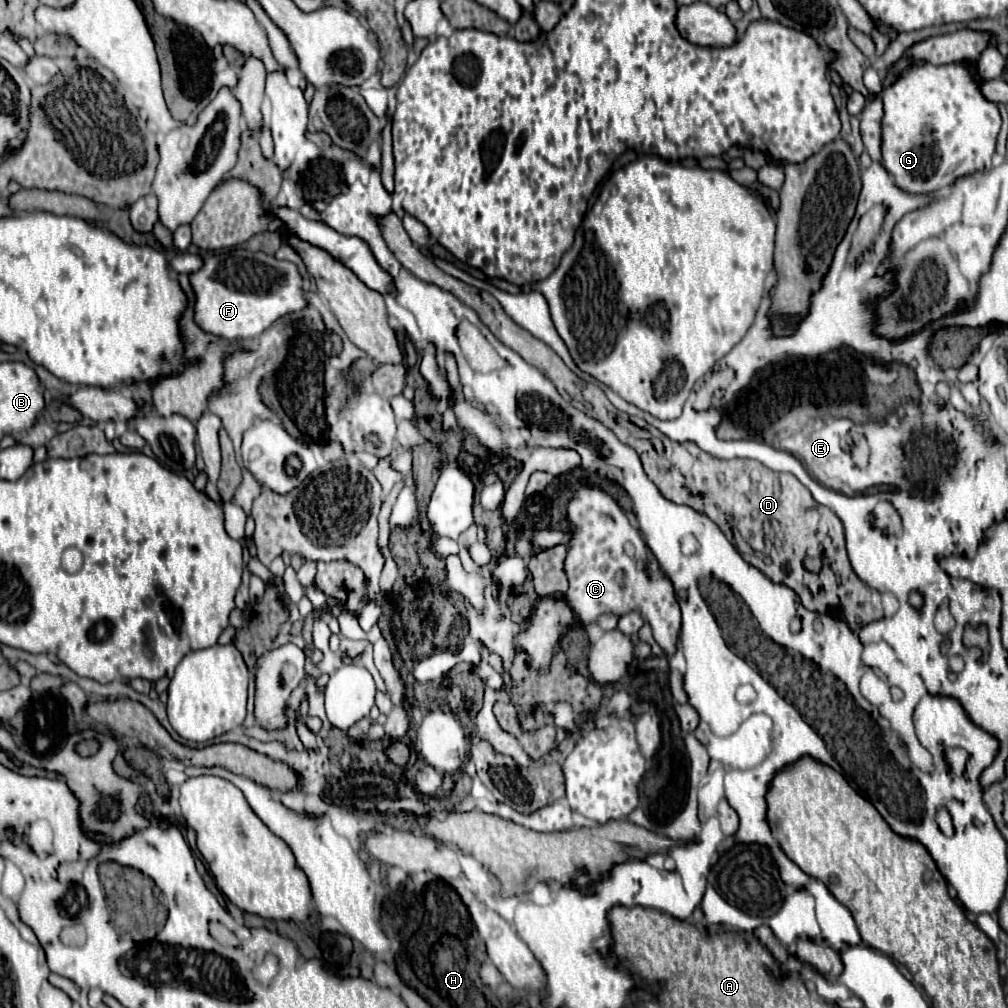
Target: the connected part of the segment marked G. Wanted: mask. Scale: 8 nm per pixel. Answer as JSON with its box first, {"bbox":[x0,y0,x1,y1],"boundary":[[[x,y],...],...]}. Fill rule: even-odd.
{"bbox":[883,65,1001,195],"boundary":[[[913,65],[895,85],[883,91],[883,107],[883,167],[893,175],[901,189],[917,195],[937,193],[949,189],[949,183],[953,183],[957,175],[969,175],[969,171],[985,171],[985,167],[991,167],[991,153],[995,153],[1001,115],[997,105],[981,95],[979,79],[967,65]]]}

